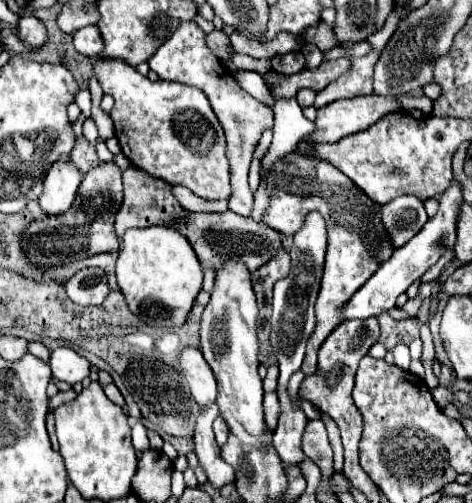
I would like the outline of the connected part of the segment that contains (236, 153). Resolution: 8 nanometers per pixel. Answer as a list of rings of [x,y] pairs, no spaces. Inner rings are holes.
[[[182,22],[170,42],[162,44],[158,52],[148,60],[150,70],[154,70],[162,80],[172,80],[188,86],[196,86],[204,90],[208,96],[214,112],[218,114],[218,120],[222,122],[222,128],[226,132],[228,142],[228,160],[232,168],[232,196],[230,196],[230,210],[240,216],[250,216],[254,198],[248,188],[248,166],[252,160],[252,152],[258,146],[262,132],[274,128],[274,114],[270,108],[260,104],[254,96],[250,96],[246,90],[238,86],[238,82],[226,72],[224,64],[212,54],[212,50],[206,44],[206,32],[194,22]]]

